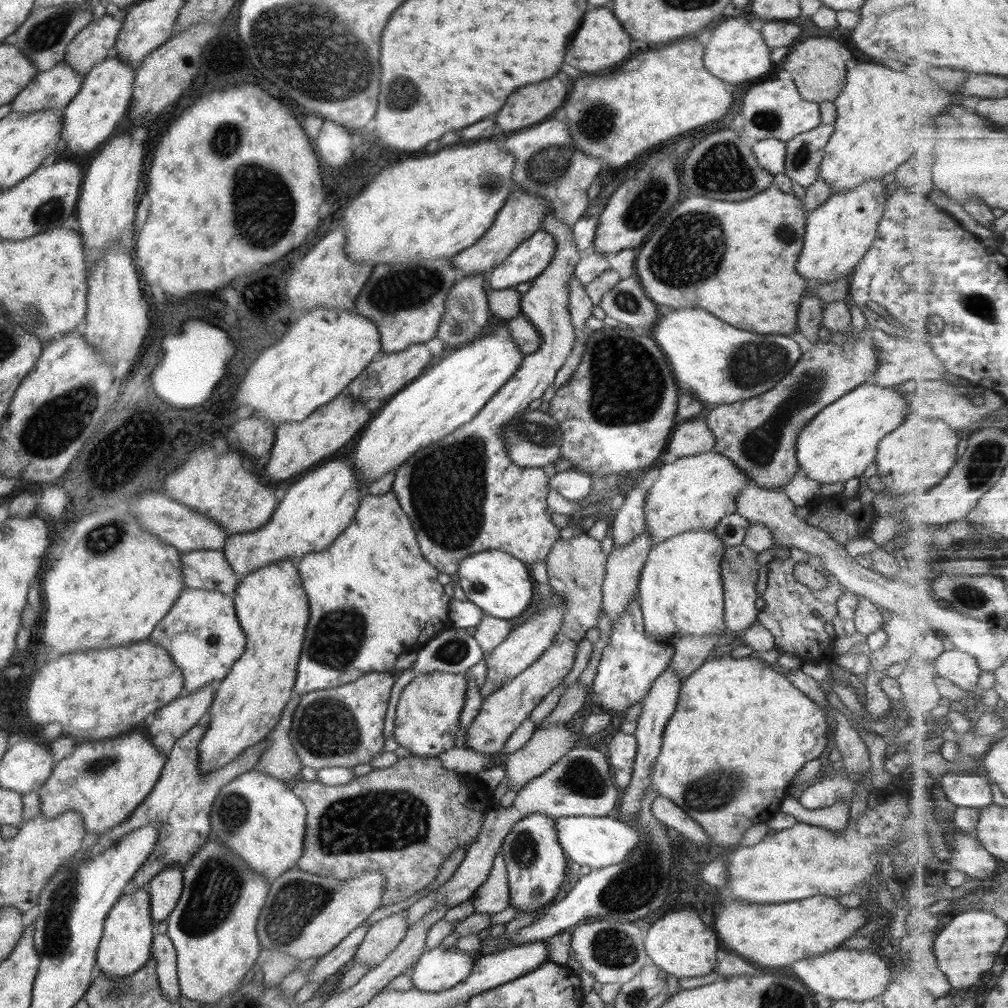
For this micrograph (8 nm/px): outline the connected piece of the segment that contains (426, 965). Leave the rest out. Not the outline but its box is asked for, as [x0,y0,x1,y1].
[412,945,475,993]

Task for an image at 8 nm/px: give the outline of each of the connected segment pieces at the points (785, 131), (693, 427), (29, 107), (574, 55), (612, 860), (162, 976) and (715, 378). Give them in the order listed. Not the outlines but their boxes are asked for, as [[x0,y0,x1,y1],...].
[[740,76,821,142],[665,418,715,457],[13,59,84,112],[568,8,630,72],[555,816,640,869],[151,934,179,1000],[654,308,802,407]]

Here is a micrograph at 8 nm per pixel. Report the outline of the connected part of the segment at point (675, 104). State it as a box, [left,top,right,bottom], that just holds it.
[560,37,732,168]

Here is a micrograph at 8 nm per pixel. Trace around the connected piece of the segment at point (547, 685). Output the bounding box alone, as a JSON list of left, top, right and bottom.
[465,640,578,755]

